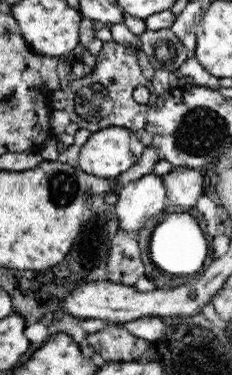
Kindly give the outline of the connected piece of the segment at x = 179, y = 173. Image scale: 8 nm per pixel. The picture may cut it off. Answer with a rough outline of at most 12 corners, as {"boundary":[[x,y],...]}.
{"boundary":[[200,168],[163,176],[167,201],[193,207],[203,195]]}

